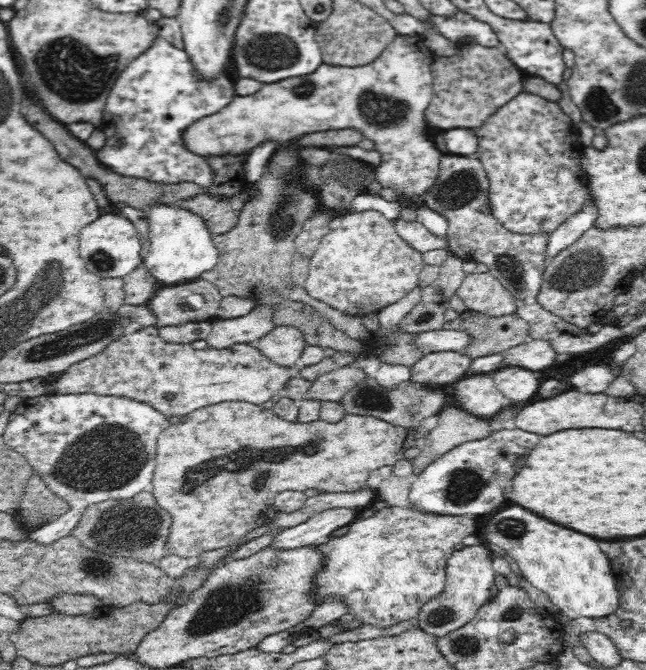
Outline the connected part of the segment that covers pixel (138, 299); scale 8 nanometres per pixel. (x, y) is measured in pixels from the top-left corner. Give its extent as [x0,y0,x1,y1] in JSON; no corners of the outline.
[123,264,158,305]

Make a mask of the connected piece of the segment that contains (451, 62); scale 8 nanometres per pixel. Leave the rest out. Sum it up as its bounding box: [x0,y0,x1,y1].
[426,43,525,130]

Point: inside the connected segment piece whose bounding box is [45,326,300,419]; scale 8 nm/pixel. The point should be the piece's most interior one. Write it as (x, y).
(176, 379)

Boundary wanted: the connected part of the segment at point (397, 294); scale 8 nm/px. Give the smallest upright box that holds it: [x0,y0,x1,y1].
[304,210,426,317]

